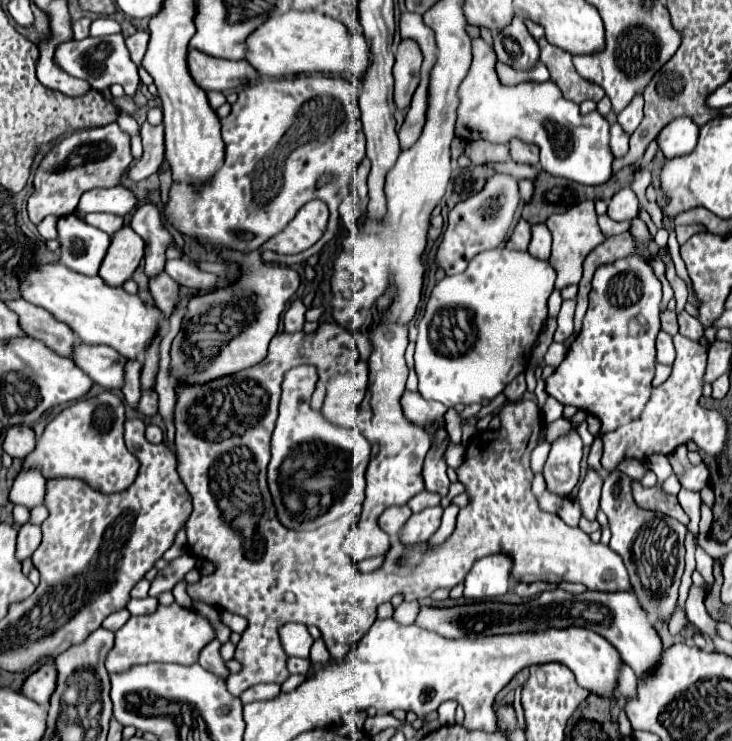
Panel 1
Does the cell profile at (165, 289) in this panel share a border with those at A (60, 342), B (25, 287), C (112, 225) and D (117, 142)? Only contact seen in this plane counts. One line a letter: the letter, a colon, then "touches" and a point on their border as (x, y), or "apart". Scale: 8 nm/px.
A: apart
B: touches (160, 311)
C: apart
D: apart

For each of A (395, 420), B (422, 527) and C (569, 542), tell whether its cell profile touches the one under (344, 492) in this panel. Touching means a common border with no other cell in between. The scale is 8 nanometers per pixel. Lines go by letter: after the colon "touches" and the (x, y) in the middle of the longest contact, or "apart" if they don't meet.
A: touches (366, 468)
B: apart
C: touches (270, 446)

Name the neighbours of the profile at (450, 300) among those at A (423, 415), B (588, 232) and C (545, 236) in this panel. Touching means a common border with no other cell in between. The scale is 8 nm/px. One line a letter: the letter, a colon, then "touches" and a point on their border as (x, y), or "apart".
A: touches (432, 400)
B: touches (556, 272)
C: touches (536, 256)

